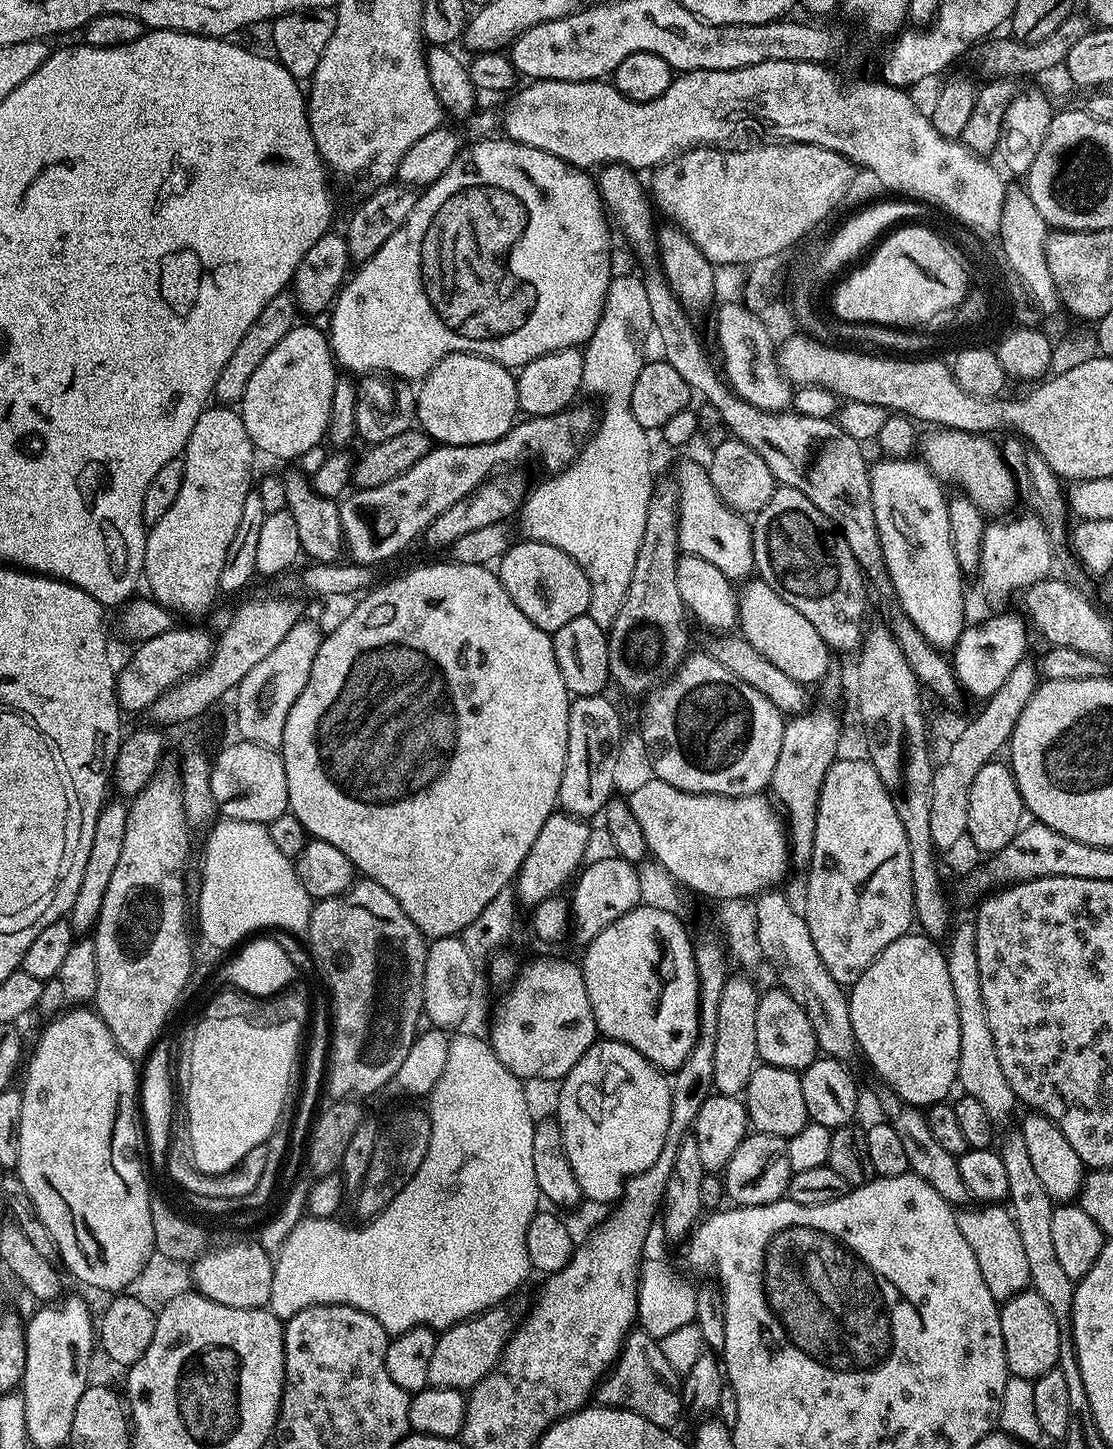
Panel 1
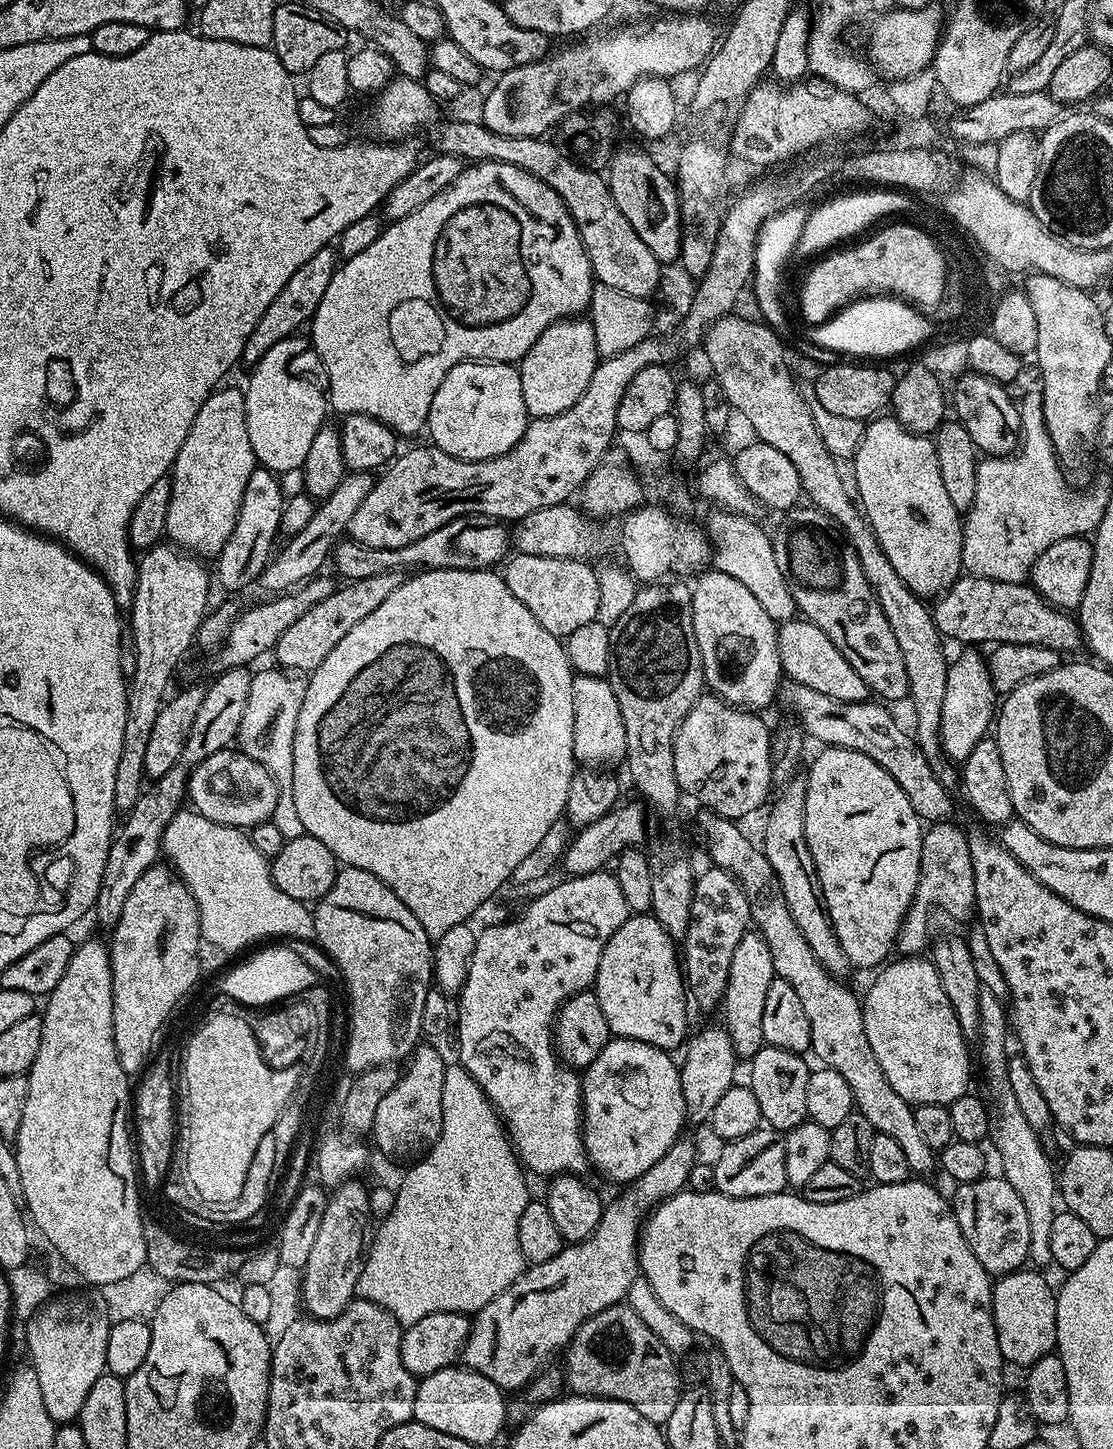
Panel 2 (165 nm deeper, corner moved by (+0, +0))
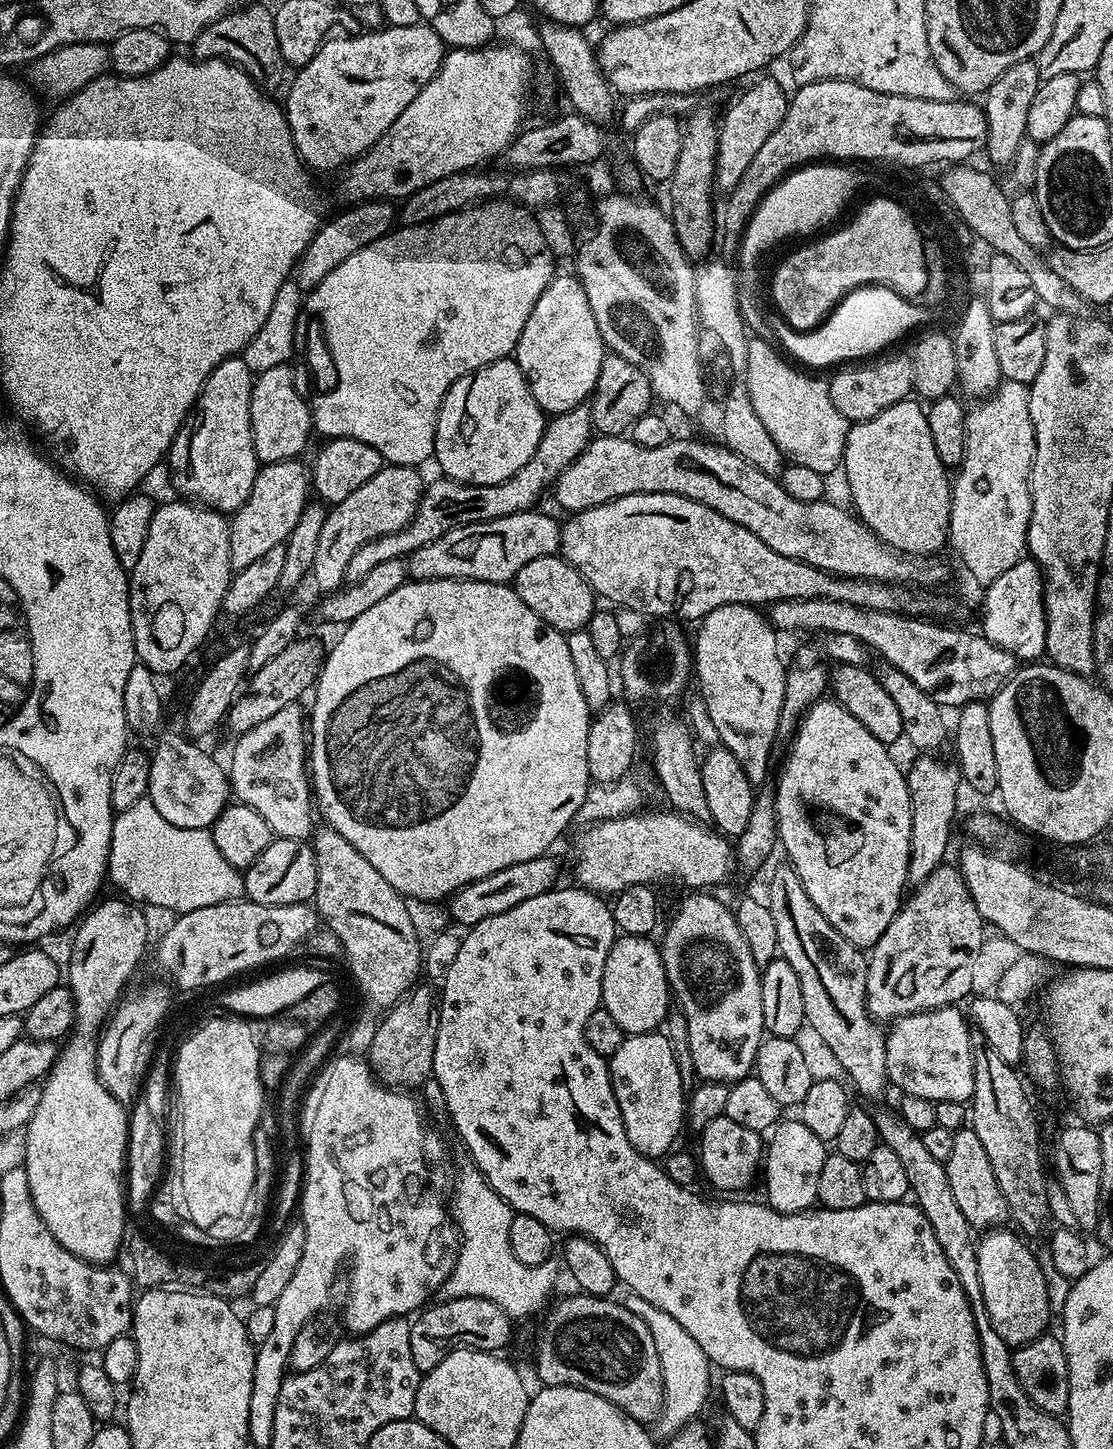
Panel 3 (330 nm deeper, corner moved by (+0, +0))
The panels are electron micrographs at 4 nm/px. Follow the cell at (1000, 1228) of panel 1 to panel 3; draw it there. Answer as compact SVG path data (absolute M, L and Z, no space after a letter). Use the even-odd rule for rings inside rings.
M970 1126L959 1128L954 1132L954 1147L950 1150L950 1158L944 1161L946 1178L950 1182L950 1191L965 1216L966 1222L974 1230L996 1230L1005 1219L1009 1219L1006 1199L998 1188L998 1181L994 1178L993 1167L990 1166L989 1155L982 1146L975 1130Z

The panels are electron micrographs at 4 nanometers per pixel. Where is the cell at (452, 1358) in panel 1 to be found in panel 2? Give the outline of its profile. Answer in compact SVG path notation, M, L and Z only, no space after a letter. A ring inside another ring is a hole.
M687 1138L675 1140L670 1150L666 1150L666 1154L662 1154L662 1158L658 1158L658 1162L654 1162L646 1174L623 1189L624 1196L618 1197L613 1204L605 1203L602 1218L590 1238L577 1244L568 1244L561 1252L554 1254L550 1262L525 1267L524 1273L510 1286L506 1286L502 1294L486 1302L486 1306L482 1306L482 1310L471 1317L472 1328L464 1339L462 1349L463 1367L490 1378L490 1382L503 1388L505 1393L512 1394L515 1388L523 1389L532 1383L533 1378L547 1365L544 1363L548 1356L554 1355L556 1351L559 1353L572 1339L578 1326L582 1326L582 1322L610 1306L627 1301L630 1286L634 1286L641 1275L638 1245L640 1230L648 1213L663 1200L688 1188L690 1172L697 1163L695 1142Z

